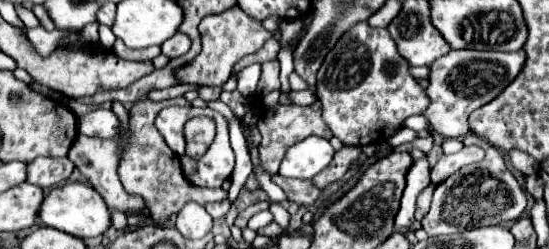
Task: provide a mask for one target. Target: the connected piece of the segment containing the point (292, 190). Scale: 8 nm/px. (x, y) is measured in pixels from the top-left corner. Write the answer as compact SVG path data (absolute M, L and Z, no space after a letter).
M275 174L273 182L283 188L283 192L287 194L287 198L291 202L297 202L303 206L311 206L321 196L321 190L315 188L311 184L311 180L297 180L297 178L293 180L293 178L283 178L283 176Z

